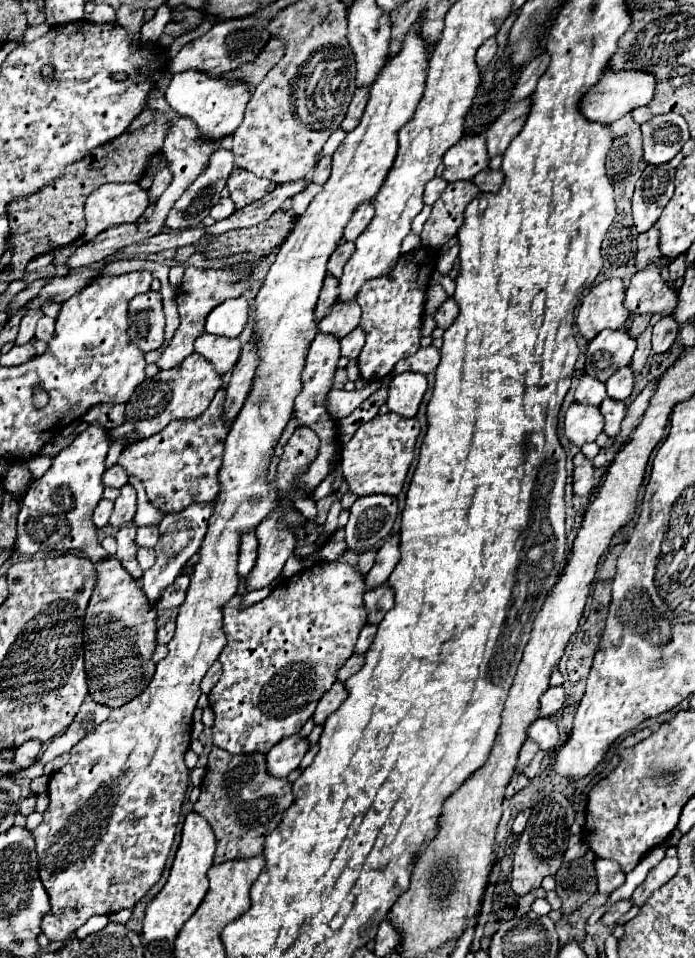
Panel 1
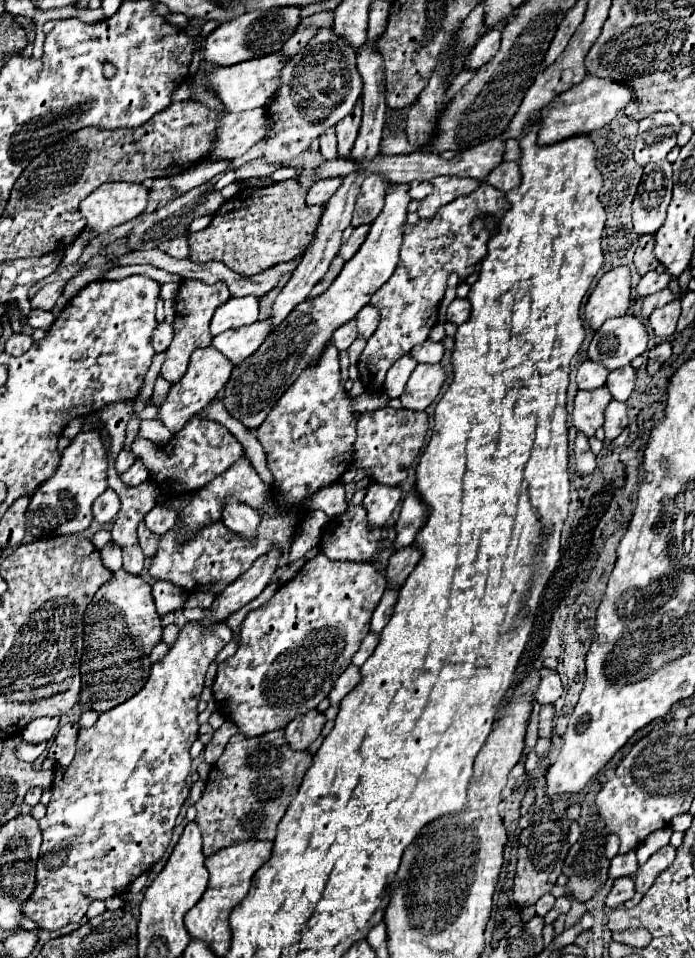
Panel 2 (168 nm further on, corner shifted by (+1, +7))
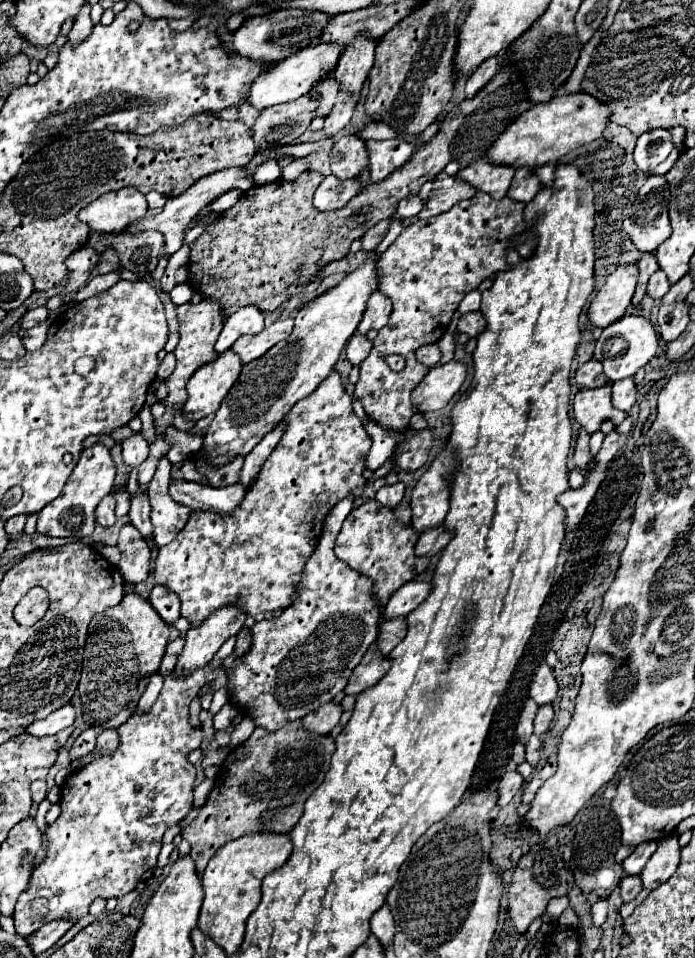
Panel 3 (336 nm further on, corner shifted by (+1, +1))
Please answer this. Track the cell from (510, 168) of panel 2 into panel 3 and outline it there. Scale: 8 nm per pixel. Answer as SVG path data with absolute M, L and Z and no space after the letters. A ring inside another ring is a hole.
M518 167L516 169L516 175L512 179L512 185L508 189L508 197L514 199L514 201L522 201L522 203L528 203L530 199L534 199L534 195L540 191L542 183L532 175L530 169L526 167Z

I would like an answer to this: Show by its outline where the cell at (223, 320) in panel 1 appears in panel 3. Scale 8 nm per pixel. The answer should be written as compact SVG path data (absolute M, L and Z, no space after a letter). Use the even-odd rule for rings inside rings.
M246 305L242 309L238 309L236 313L232 313L226 321L224 321L224 327L222 327L222 333L216 341L216 351L222 353L226 349L232 347L232 343L240 337L240 335L246 335L246 333L260 333L264 329L264 315L258 307L254 305Z

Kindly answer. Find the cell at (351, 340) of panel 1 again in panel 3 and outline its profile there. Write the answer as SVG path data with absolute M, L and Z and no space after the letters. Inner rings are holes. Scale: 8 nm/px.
M374 291L368 299L368 307L366 307L364 317L358 325L358 333L366 335L368 331L380 331L388 323L390 311L392 311L390 299L380 295L380 291Z

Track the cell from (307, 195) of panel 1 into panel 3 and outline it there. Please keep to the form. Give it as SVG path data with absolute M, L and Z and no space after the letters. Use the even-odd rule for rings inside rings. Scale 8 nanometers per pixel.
M334 175L324 177L320 187L314 193L314 207L318 211L332 211L344 207L360 191L354 179L338 179Z

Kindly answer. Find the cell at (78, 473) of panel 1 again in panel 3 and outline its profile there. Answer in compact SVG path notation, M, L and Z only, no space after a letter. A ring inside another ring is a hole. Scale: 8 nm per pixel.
M94 443L92 447L84 449L62 493L46 507L42 507L42 511L38 513L36 531L48 537L78 537L78 539L90 537L96 525L94 509L102 501L102 497L106 497L112 491L114 477L116 477L116 467L112 463L108 447L104 447L102 443Z

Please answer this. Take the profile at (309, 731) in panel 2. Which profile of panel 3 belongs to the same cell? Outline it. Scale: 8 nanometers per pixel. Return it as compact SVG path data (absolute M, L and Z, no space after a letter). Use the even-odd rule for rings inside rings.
M326 703L322 707L318 707L318 711L312 711L310 715L306 715L302 719L304 729L310 733L318 733L318 735L328 735L340 721L342 709L340 705L334 703Z

